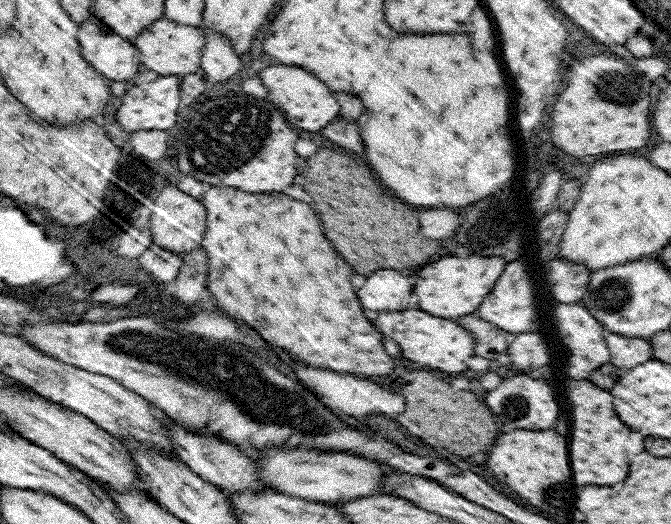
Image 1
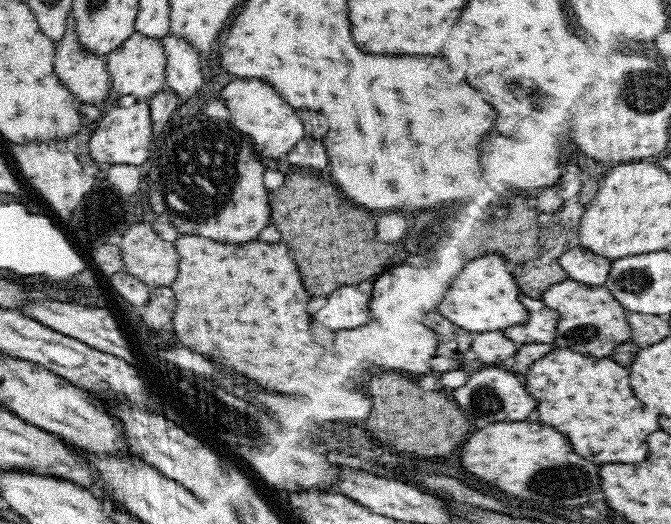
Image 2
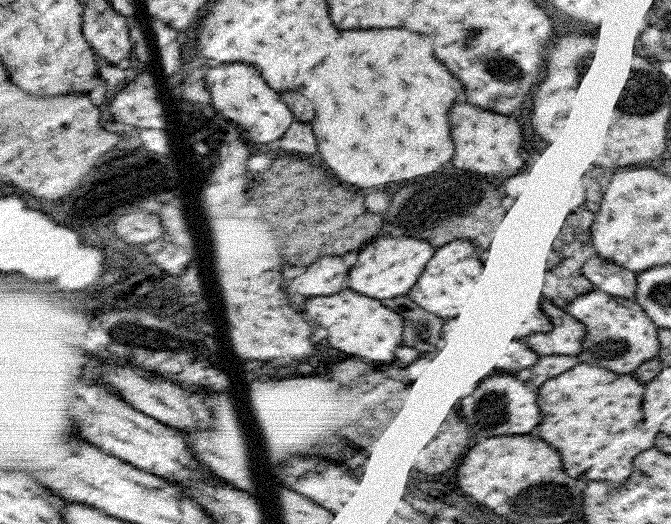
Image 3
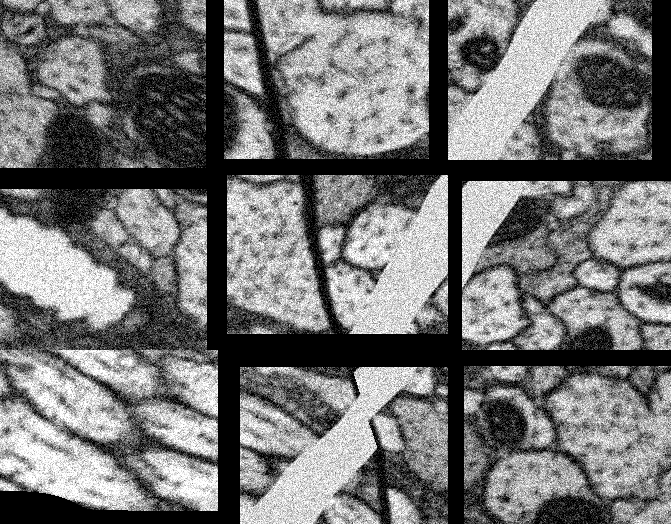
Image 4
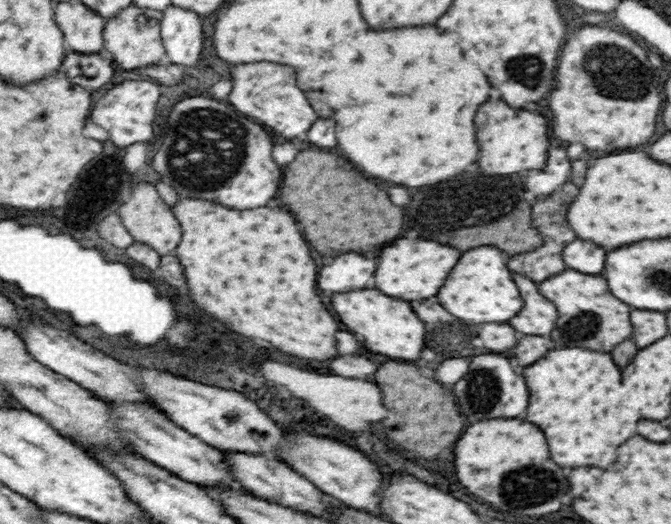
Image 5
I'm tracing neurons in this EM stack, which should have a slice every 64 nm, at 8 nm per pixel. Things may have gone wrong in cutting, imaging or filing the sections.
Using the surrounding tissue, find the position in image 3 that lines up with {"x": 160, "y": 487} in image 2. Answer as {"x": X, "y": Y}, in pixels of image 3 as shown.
{"x": 137, "y": 482}

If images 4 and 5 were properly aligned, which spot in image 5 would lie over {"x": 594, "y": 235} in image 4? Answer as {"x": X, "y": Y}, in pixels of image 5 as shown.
{"x": 575, "y": 216}

